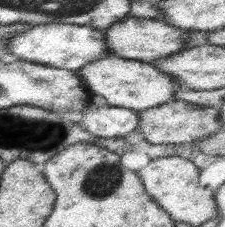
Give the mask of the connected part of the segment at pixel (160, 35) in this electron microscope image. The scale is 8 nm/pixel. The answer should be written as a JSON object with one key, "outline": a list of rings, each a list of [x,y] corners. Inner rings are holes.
{"outline":[[[127,17],[115,22],[115,24],[105,29],[105,41],[107,49],[111,54],[128,60],[142,60],[153,62],[157,58],[170,56],[187,48],[188,30],[179,27],[173,27],[164,21],[153,18]]]}

